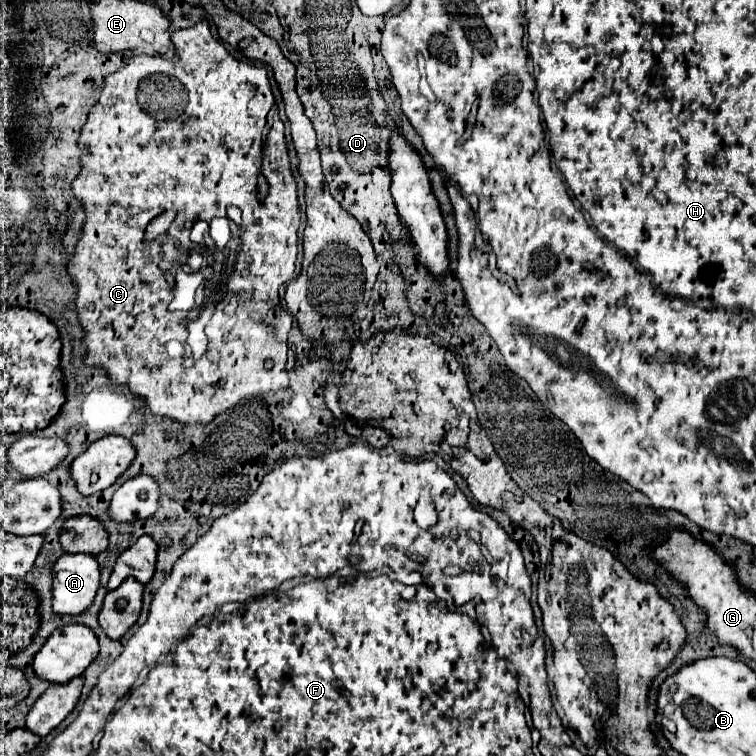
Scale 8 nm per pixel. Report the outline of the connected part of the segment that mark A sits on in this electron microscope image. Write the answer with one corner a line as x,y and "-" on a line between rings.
65,553
53,565
53,611
81,615
99,589
99,563
93,555

